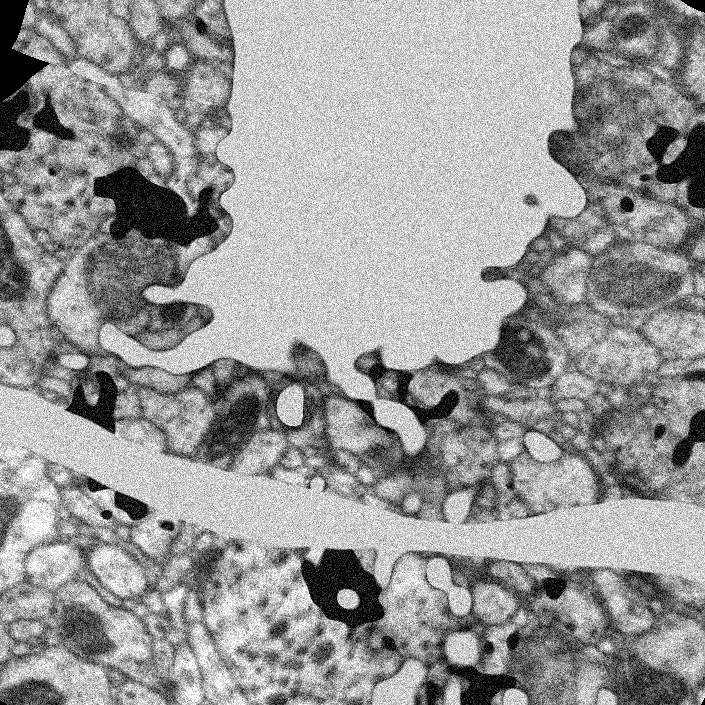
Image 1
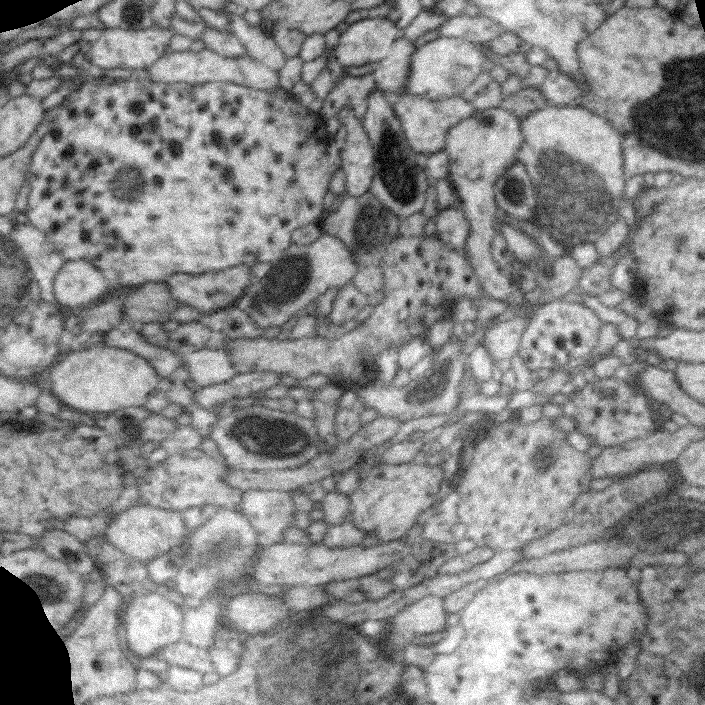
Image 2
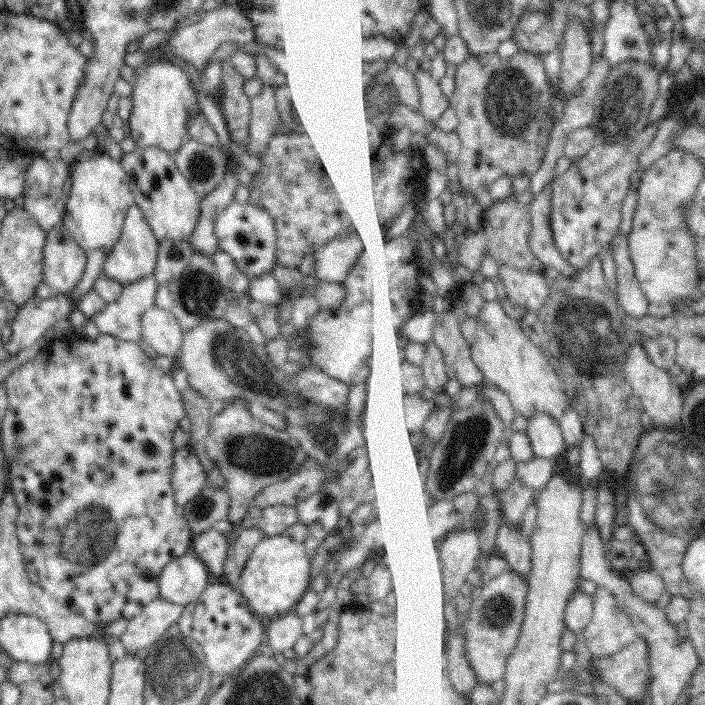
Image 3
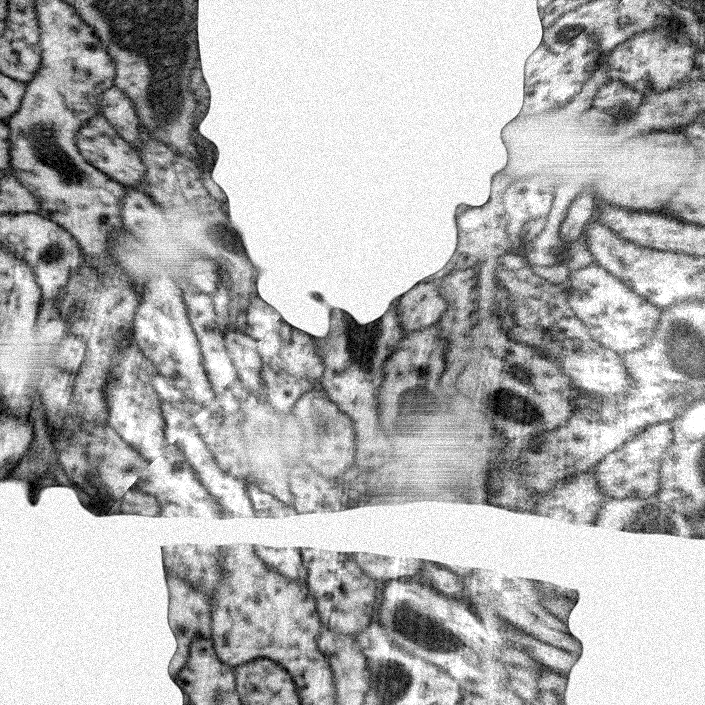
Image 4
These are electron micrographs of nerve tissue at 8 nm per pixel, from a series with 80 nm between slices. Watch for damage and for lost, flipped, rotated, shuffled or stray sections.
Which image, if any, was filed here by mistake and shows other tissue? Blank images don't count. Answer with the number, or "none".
4

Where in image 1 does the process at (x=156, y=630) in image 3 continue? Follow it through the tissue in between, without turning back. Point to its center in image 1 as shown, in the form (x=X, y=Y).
(x=500, y=640)

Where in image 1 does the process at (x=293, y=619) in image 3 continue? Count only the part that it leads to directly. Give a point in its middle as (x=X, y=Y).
(x=629, y=614)

